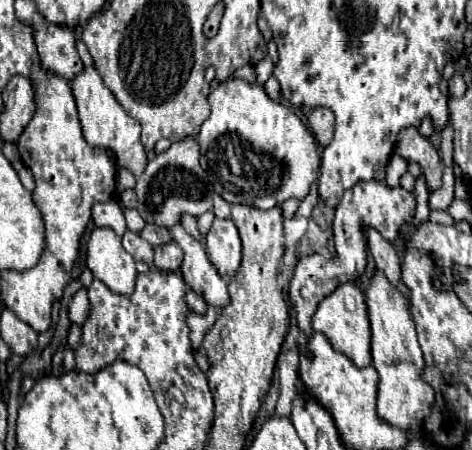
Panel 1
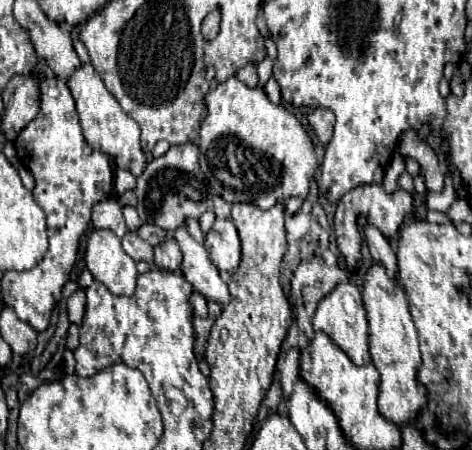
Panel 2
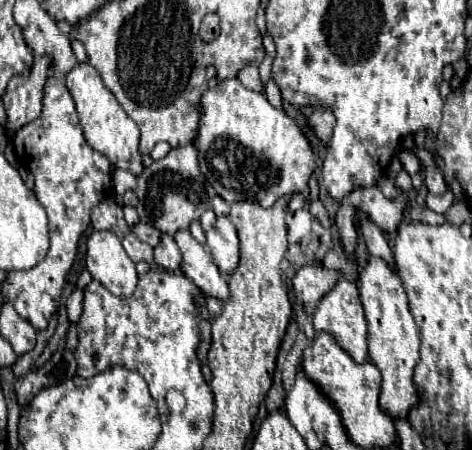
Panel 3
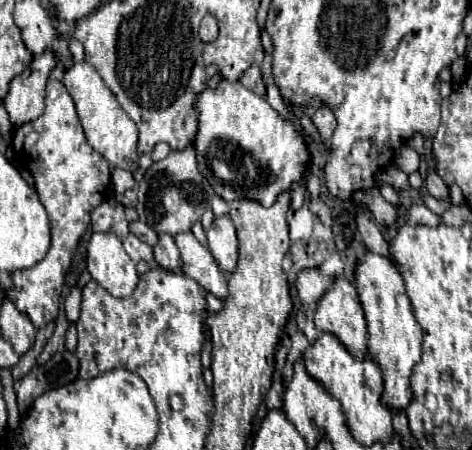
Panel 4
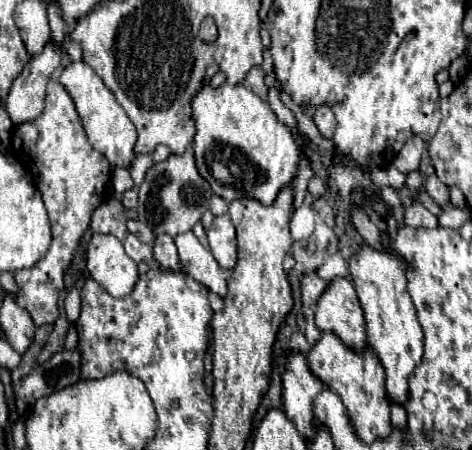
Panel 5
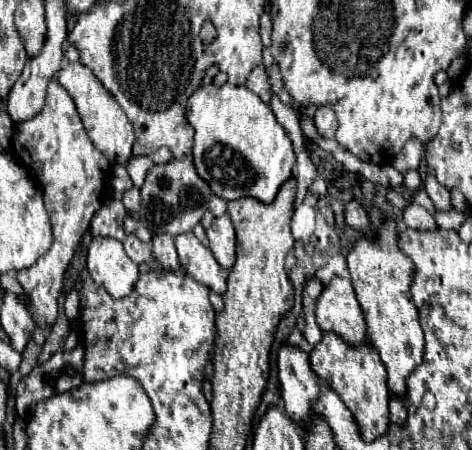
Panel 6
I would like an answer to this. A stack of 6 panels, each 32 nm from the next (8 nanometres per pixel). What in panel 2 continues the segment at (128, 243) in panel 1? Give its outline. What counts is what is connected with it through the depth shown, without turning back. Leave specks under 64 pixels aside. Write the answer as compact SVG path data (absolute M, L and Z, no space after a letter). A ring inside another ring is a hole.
M126 232L124 238L122 238L122 246L124 246L126 254L128 254L134 262L140 262L140 260L144 260L144 262L148 262L148 264L154 262L152 246L150 246L148 242L140 240L140 238L136 236L136 232Z

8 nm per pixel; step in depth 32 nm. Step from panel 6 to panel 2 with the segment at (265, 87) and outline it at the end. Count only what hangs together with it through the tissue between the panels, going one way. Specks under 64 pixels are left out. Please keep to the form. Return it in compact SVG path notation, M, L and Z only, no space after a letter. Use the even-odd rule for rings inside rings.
M248 64L248 66L240 68L238 74L236 74L236 78L240 82L244 82L246 86L250 86L250 88L260 88L260 84L258 84L258 72L256 72L254 64Z

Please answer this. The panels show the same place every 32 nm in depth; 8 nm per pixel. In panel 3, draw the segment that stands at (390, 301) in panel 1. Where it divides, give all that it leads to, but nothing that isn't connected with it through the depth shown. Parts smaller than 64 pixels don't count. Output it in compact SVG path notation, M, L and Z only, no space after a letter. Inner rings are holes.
M368 256L368 262L358 276L358 290L368 322L370 360L382 372L380 406L392 418L406 416L408 410L414 404L418 404L418 394L412 384L412 372L420 360L420 328L416 326L414 316L410 312L410 304L402 280L384 258Z

